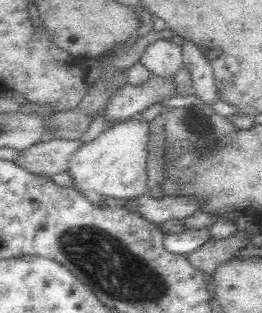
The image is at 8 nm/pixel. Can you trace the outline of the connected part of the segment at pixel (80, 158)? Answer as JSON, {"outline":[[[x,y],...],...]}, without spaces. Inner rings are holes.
{"outline":[[[130,119],[103,130],[90,143],[83,144],[68,161],[74,188],[94,191],[102,197],[128,200],[146,194],[150,121]]]}

